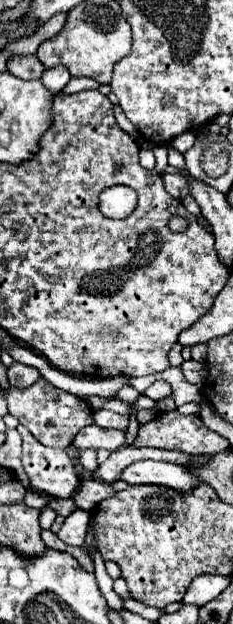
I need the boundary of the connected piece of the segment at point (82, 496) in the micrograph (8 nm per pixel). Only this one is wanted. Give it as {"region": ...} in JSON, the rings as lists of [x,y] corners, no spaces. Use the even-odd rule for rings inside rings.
{"region":[[[84,479],[81,480],[80,486],[73,496],[73,501],[78,508],[90,511],[102,500],[114,496],[117,492],[95,480]]]}

